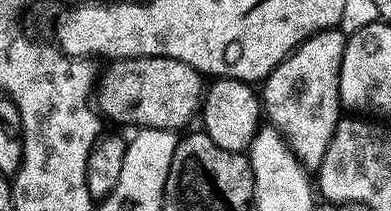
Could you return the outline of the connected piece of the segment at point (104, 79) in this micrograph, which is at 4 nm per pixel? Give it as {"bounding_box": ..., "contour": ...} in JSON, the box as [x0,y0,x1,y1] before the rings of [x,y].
{"bounding_box":[95,57,203,132],"contour":[[[139,57],[119,59],[106,67],[109,68],[102,75],[100,72],[95,87],[95,103],[106,120],[133,122],[137,129],[154,127],[180,132],[198,114],[203,91],[200,86],[197,88],[199,72],[191,65],[171,57]]]}

